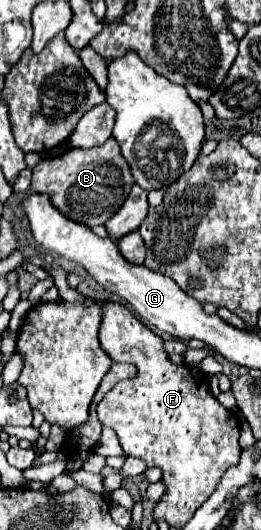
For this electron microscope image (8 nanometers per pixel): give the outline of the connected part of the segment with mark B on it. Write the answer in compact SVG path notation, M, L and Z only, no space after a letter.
M114 137L98 147L70 149L58 157L44 159L32 171L34 175L30 189L52 195L52 203L56 203L64 215L80 223L88 223L88 227L104 225L120 209L134 185L130 165Z

